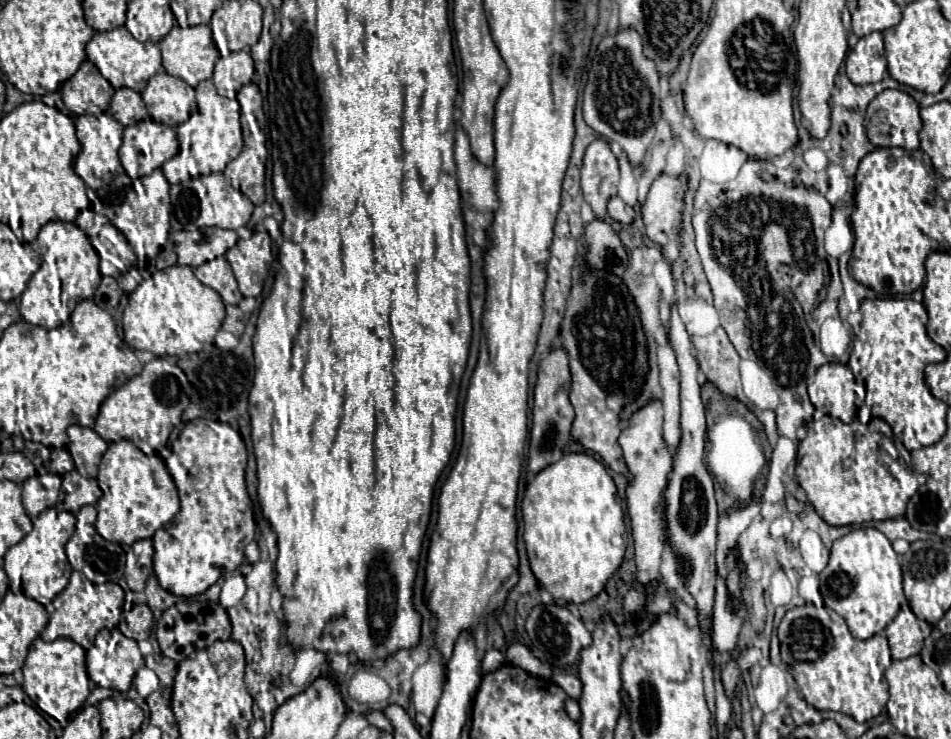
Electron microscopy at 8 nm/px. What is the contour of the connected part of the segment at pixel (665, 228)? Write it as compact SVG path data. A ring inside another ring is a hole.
M662 173L650 187L642 205L646 233L658 245L668 243L668 235L676 235L682 221L682 197L686 191L686 175L672 177Z

